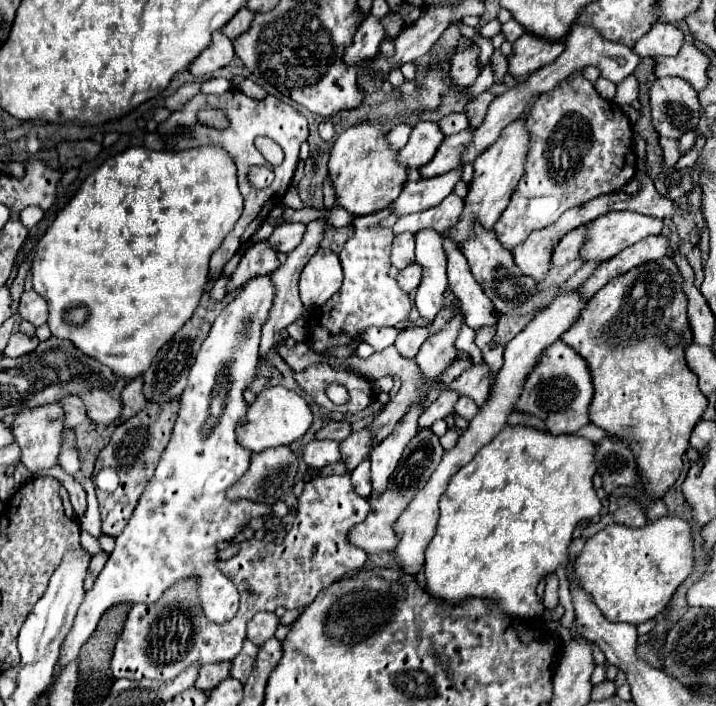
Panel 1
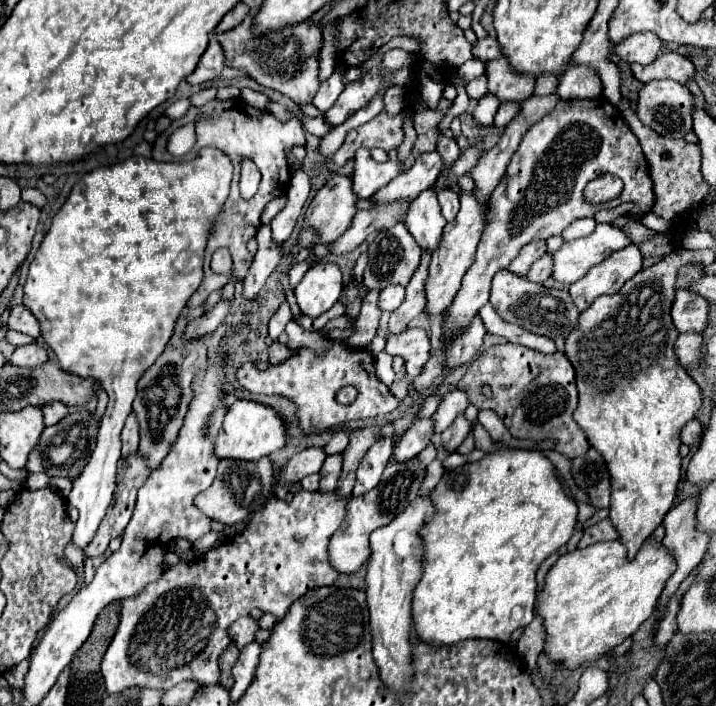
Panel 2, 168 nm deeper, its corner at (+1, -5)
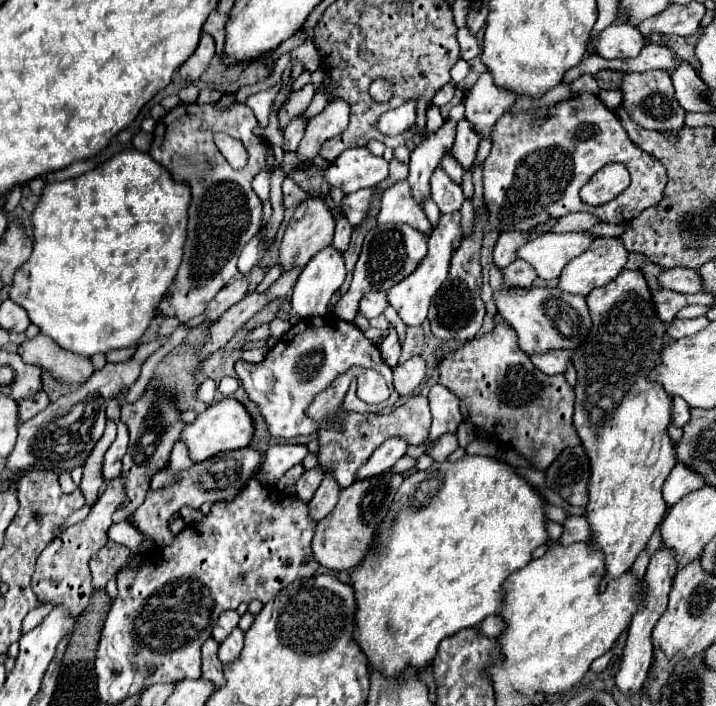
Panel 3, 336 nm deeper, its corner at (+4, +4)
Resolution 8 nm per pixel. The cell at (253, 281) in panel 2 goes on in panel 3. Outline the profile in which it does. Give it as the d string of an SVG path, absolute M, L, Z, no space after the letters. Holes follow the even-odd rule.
M244 275L240 279L236 279L234 283L226 285L226 289L222 289L208 305L206 309L206 319L218 319L224 311L228 311L234 303L238 303L246 293L248 293L248 287L250 287L250 275Z

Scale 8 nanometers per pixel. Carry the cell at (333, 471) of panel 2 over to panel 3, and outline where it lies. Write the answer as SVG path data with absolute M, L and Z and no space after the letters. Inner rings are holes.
M314 467L314 469L308 469L296 483L296 495L302 499L302 501L310 501L312 495L316 493L318 485L322 483L324 479L324 469L322 467Z

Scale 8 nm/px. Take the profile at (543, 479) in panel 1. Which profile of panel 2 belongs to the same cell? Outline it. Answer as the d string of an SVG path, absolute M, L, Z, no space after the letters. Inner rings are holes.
M511 448L495 452L495 454L485 454L477 462L467 462L467 464L459 466L457 470L447 472L441 478L441 482L433 488L431 500L433 500L433 506L435 506L435 514L419 530L419 536L423 540L423 554L421 554L423 574L421 574L419 584L413 590L413 604L411 604L411 614L413 614L417 638L423 644L429 644L429 646L447 646L447 644L453 644L453 642L459 642L459 640L467 640L467 638L487 638L487 640L507 642L511 638L513 630L523 628L523 626L527 626L533 620L537 589L535 572L537 572L539 564L549 554L559 550L571 538L575 522L577 522L577 504L571 498L567 498L565 490L561 488L555 472L553 472L553 464L541 452L535 452L535 450L511 450Z

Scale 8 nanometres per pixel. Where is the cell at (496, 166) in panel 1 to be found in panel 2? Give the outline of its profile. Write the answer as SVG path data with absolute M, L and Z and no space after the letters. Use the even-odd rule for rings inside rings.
M463 194L461 196L461 210L457 214L457 218L453 222L447 222L441 234L441 242L439 248L433 252L431 256L431 264L429 264L429 276L425 282L425 296L427 296L427 306L423 310L423 314L433 316L433 314L441 314L445 310L445 306L449 306L457 294L457 290L461 288L461 280L463 274L467 272L467 268L471 266L473 258L475 258L475 250L477 250L477 242L481 240L481 230L485 230L485 218L487 218L489 206L481 206L475 198L475 194Z

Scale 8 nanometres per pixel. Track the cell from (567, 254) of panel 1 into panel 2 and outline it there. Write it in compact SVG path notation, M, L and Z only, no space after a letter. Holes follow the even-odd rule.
M545 254L543 258L539 258L537 262L533 262L533 266L529 268L529 272L525 274L527 280L543 284L549 278L549 254Z

